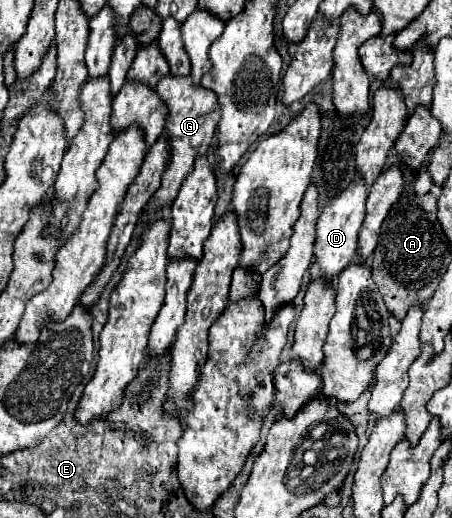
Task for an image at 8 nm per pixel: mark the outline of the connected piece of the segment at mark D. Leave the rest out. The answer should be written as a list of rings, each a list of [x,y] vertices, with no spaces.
[[[356,177],[354,183],[342,191],[336,199],[332,199],[316,225],[316,243],[314,243],[314,259],[320,265],[320,273],[324,281],[332,281],[342,269],[346,269],[356,259],[358,249],[358,231],[366,217],[366,183]]]

